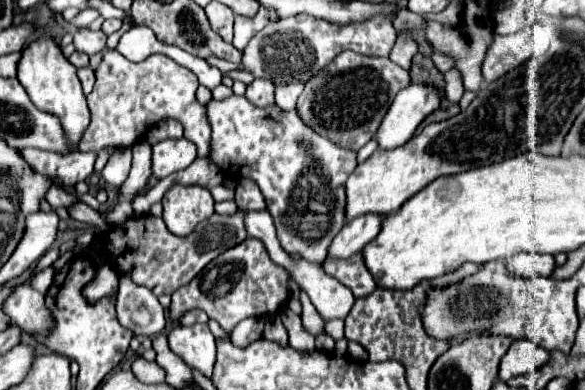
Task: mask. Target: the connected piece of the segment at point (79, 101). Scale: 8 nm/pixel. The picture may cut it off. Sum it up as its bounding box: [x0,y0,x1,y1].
[18,34,90,148]

